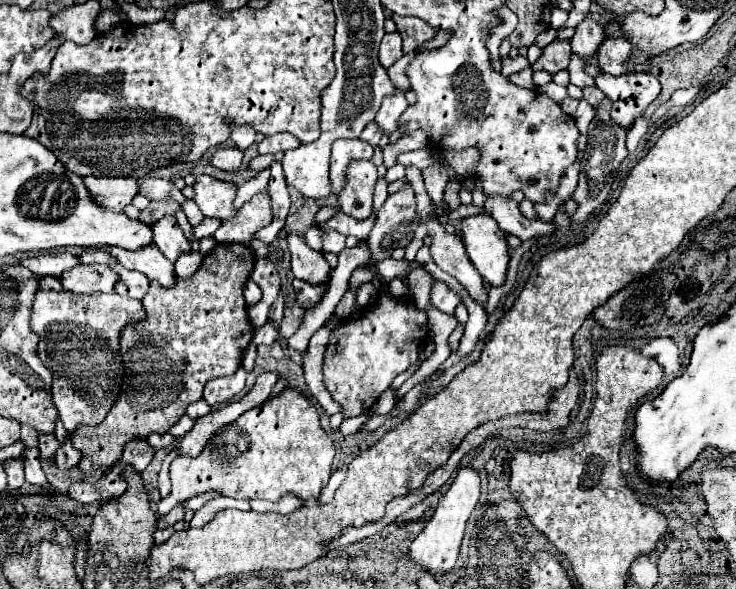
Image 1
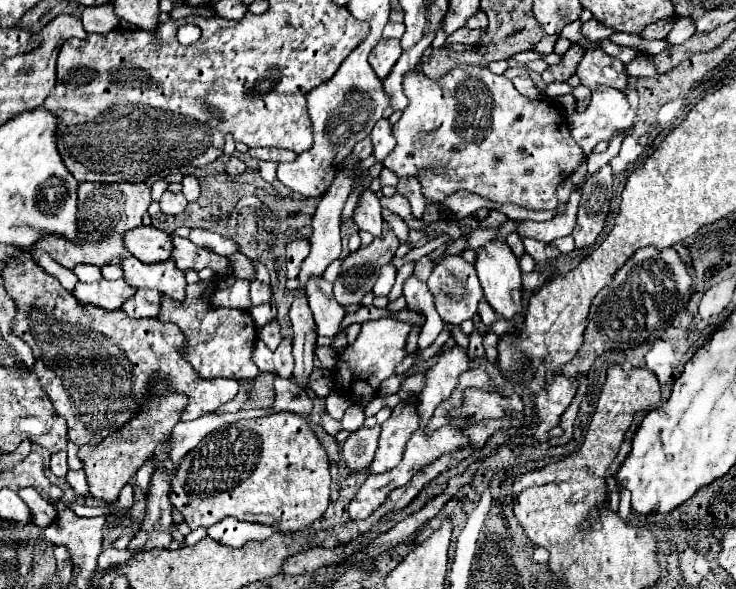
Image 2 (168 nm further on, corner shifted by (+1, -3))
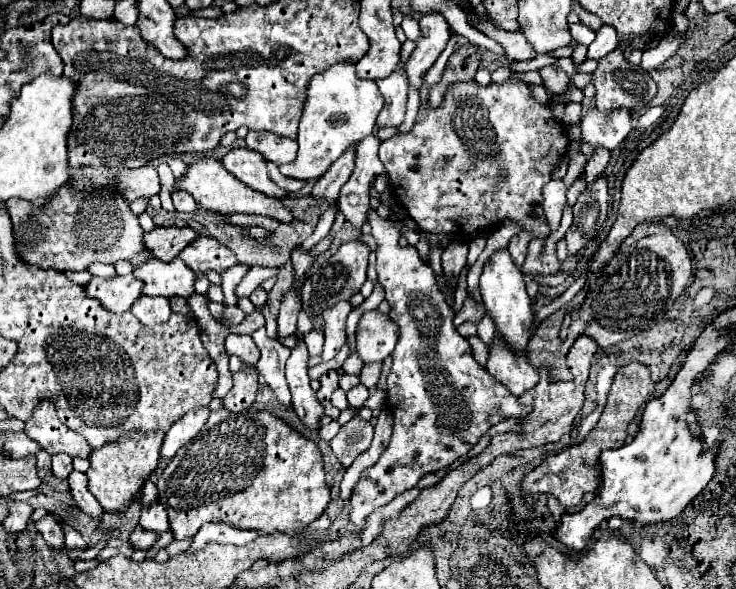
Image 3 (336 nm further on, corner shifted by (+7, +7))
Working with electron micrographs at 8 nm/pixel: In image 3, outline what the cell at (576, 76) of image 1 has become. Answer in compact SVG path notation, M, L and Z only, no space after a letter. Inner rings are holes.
M592 108L582 118L580 130L582 130L582 138L572 140L568 144L568 150L580 150L580 146L584 142L594 148L614 150L632 130L630 114L628 112L612 112L610 116L602 116L598 112L598 108Z

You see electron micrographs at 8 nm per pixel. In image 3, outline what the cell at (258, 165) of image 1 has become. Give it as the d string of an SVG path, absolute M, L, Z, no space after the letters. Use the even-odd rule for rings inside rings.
M268 162L268 172L270 172L270 178L272 178L280 188L286 188L288 192L298 192L300 188L306 186L305 181L282 176L282 174L278 172L278 166L276 166L274 162Z

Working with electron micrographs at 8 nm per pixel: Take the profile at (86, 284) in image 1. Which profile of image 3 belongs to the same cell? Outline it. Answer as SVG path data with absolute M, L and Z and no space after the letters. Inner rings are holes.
M132 274L128 276L116 276L112 280L104 280L94 276L90 284L86 286L88 296L94 296L100 300L100 304L110 310L110 312L128 312L132 304L142 296L142 282L134 278Z

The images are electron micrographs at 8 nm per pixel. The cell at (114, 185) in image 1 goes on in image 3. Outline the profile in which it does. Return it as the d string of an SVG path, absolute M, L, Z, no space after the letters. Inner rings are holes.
M62 186L42 208L28 200L8 200L6 206L12 218L16 254L28 266L80 272L94 262L116 264L118 260L132 260L144 250L144 230L126 200L114 196L114 192L102 192L102 188L70 192L70 186Z

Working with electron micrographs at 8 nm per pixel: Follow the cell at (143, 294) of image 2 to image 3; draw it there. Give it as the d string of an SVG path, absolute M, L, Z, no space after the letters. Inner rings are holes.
M142 296L142 300L138 300L138 304L134 304L134 308L130 310L144 326L152 328L158 324L166 324L170 320L172 308L168 300L162 300L162 296Z

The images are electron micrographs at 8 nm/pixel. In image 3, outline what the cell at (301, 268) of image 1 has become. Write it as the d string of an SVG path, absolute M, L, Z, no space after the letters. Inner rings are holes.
M342 302L336 304L334 308L326 308L322 310L322 316L326 320L324 324L324 336L326 336L326 344L324 344L324 352L322 352L322 360L328 362L332 360L340 348L346 344L346 316L352 312L350 302Z

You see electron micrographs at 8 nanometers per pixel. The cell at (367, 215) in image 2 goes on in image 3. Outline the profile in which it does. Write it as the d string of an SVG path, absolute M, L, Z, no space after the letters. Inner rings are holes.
M370 210L368 222L372 226L372 236L376 240L378 282L386 290L386 300L392 308L390 320L398 324L400 340L392 352L392 368L388 374L388 408L394 416L394 432L380 460L374 466L366 468L366 472L362 472L358 484L354 486L350 498L350 506L352 506L350 520L354 522L356 528L362 528L366 524L366 518L370 516L372 510L386 506L398 494L414 488L422 476L448 468L454 460L466 456L478 444L478 440L504 418L522 420L532 412L530 406L520 406L518 398L514 398L504 384L500 384L496 378L492 378L486 370L482 370L476 364L468 340L464 340L458 334L456 326L452 324L454 310L446 304L430 264L424 264L420 260L416 248L412 246L400 248L398 228L390 220L380 218L376 210Z

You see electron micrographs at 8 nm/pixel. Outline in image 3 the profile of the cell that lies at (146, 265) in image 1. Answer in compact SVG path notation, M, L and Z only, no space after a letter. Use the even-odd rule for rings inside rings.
M174 258L170 264L162 260L150 260L148 264L136 268L134 276L144 282L146 296L190 298L194 294L196 274L190 272L180 258Z

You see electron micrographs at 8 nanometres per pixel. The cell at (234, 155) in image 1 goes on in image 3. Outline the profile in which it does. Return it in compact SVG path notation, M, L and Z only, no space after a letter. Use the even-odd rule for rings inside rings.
M232 148L224 158L222 164L228 172L238 176L246 186L260 190L274 198L286 198L288 192L278 188L268 176L266 176L266 158L260 152L248 150L248 148Z

